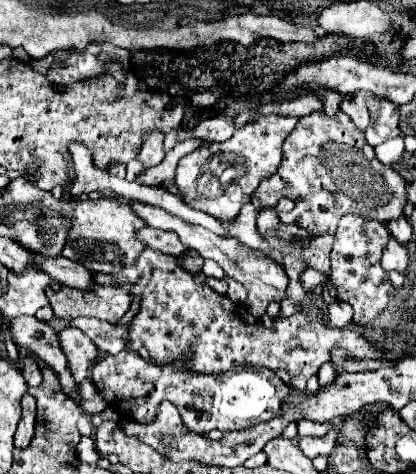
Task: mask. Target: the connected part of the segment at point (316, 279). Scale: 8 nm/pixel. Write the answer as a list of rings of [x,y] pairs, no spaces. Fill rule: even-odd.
[[[312,267],[305,269],[300,276],[300,282],[306,291],[310,291],[317,285],[324,285],[324,281],[326,281],[326,275],[316,271],[316,269],[312,269]]]

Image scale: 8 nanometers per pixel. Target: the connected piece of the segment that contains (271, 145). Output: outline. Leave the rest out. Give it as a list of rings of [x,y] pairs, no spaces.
[[[260,117],[238,129],[228,141],[212,143],[210,149],[198,147],[178,161],[176,187],[182,193],[184,203],[192,209],[204,211],[218,221],[232,221],[244,203],[250,201],[254,189],[262,177],[272,175],[282,159],[282,141],[296,127],[298,117]]]

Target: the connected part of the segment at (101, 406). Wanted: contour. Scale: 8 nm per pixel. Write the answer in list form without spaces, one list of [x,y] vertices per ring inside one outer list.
[[[96,395],[94,399],[88,399],[88,401],[82,401],[82,403],[80,403],[80,407],[82,407],[84,415],[88,415],[88,417],[94,417],[94,415],[100,415],[100,413],[104,413],[104,411],[108,409],[106,401],[102,401],[102,397],[100,397],[100,395]]]

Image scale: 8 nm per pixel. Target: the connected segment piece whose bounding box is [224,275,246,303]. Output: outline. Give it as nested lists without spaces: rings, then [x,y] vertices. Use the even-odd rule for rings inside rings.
[[[226,275],[224,279],[226,279],[226,283],[228,283],[228,293],[226,293],[226,295],[228,295],[232,301],[238,303],[240,299],[246,297],[246,289],[244,289],[244,285],[240,285],[238,281],[234,281],[234,279],[228,277],[228,275]]]

